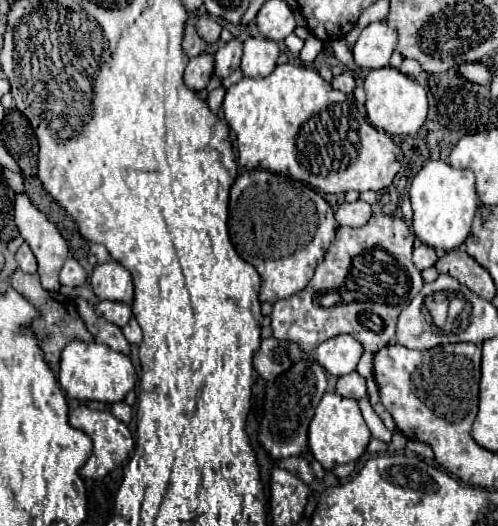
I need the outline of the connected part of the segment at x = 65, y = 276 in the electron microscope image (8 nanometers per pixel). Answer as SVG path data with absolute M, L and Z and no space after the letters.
M69 256L67 262L63 264L61 268L61 274L59 274L59 280L63 286L71 286L71 288L77 288L77 286L83 286L85 280L87 280L87 274L83 270L83 266L73 258Z

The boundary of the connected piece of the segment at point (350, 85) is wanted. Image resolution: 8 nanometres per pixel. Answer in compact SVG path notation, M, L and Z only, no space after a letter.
M343 72L339 76L333 76L333 88L339 90L339 92L345 92L345 94L351 94L355 90L355 80L351 76L351 72Z

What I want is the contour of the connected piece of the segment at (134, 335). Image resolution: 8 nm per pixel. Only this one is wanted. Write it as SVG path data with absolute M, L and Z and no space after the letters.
M131 318L131 320L129 320L121 330L123 330L123 334L125 334L127 342L131 342L131 344L139 344L139 342L143 340L141 328L139 328L139 324L137 324L137 320L135 320L135 318Z

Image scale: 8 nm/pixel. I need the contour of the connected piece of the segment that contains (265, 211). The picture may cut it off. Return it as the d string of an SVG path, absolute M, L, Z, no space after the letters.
M247 170L231 186L229 234L239 256L253 264L261 274L261 302L277 302L303 290L307 286L307 280L311 280L317 264L323 260L325 250L335 236L335 228L337 224L331 206L323 200L321 194L317 194L303 182L279 178L279 174L267 170Z

